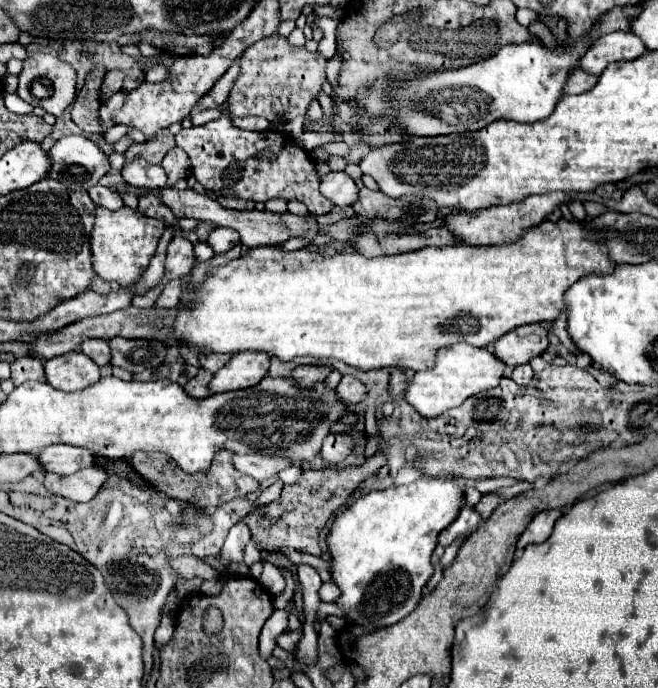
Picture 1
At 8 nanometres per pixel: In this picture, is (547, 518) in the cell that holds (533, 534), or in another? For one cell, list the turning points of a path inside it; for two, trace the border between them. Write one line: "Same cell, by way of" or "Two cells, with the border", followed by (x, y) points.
Same cell, by way of (540, 525)

